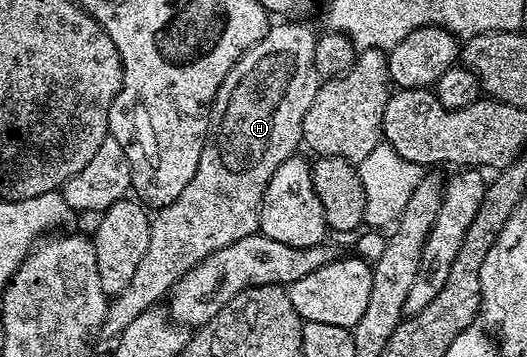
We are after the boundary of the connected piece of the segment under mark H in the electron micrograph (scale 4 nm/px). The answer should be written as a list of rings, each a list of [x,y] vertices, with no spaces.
[[[286,20],[283,26],[278,24],[271,25],[270,31],[266,33],[266,37],[261,38],[258,43],[243,54],[242,58],[228,72],[228,76],[224,76],[224,84],[220,84],[220,88],[216,92],[216,100],[214,107],[210,109],[210,133],[206,136],[206,143],[200,152],[200,164],[196,164],[196,176],[192,176],[192,180],[188,180],[188,188],[184,188],[184,192],[180,192],[180,196],[176,196],[176,200],[172,200],[172,204],[161,207],[153,215],[150,224],[150,243],[148,244],[148,252],[144,252],[144,260],[140,260],[140,268],[136,268],[136,276],[132,276],[132,280],[121,292],[113,295],[109,299],[106,307],[106,315],[100,327],[100,333],[110,340],[117,339],[119,334],[124,332],[124,328],[128,328],[128,324],[132,324],[132,320],[136,320],[136,316],[140,316],[140,312],[157,307],[158,302],[167,297],[173,290],[176,283],[182,279],[187,272],[192,269],[200,260],[209,256],[212,252],[216,252],[225,246],[231,246],[236,240],[240,240],[249,234],[259,233],[258,217],[260,216],[260,208],[262,207],[262,197],[268,188],[268,180],[272,180],[272,172],[276,172],[276,168],[280,168],[280,164],[284,164],[284,160],[295,157],[297,146],[302,142],[302,121],[304,120],[304,112],[308,112],[308,108],[312,108],[312,100],[316,96],[320,85],[320,79],[316,72],[316,64],[314,63],[314,53],[316,52],[315,31],[310,31],[306,26],[297,26],[297,21]]]

